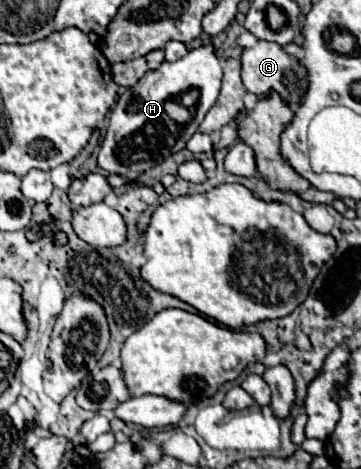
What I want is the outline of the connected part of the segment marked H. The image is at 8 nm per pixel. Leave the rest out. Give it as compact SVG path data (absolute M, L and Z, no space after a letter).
M212 42L190 50L174 62L164 60L156 70L148 70L134 86L126 88L112 110L108 132L98 152L100 168L130 178L184 150L208 108L216 102L220 94L220 80L222 66Z

